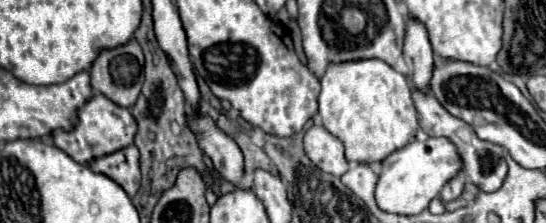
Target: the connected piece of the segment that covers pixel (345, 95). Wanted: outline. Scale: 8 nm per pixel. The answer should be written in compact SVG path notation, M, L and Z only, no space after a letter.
M370 58L338 64L332 62L320 78L320 84L318 114L322 126L344 144L348 160L364 164L384 160L390 152L414 140L418 130L418 112L412 100L412 90L406 76L396 72L384 60Z

